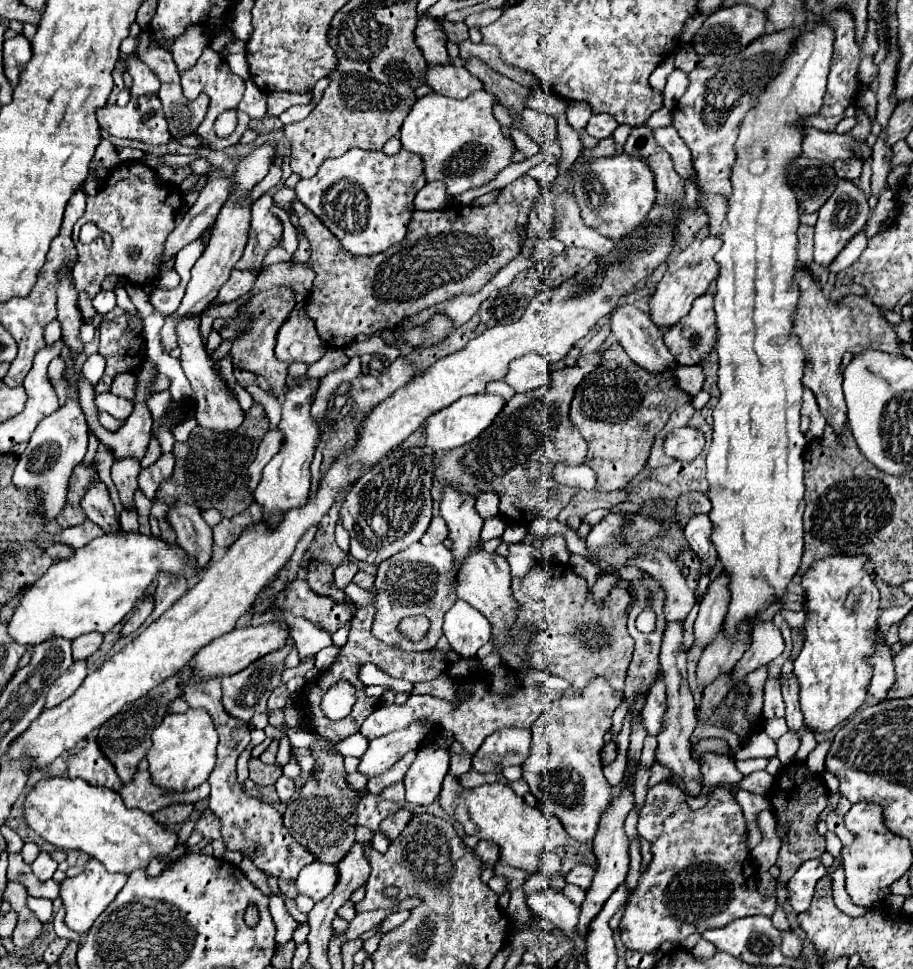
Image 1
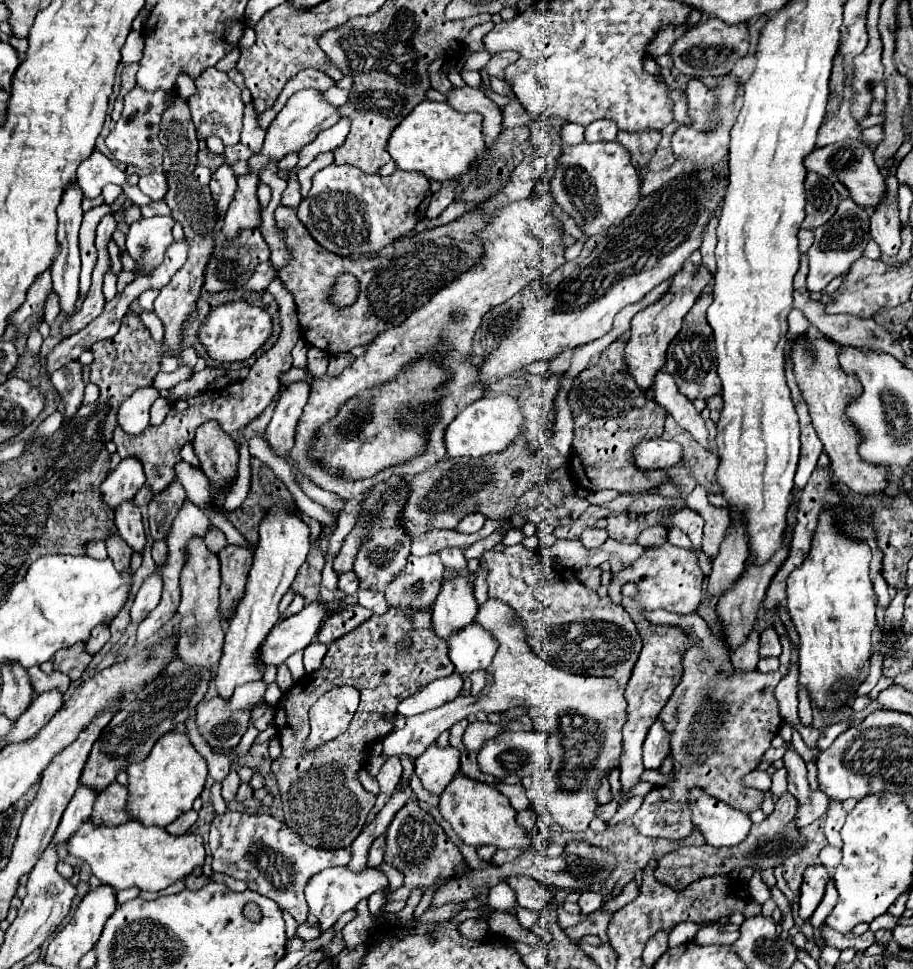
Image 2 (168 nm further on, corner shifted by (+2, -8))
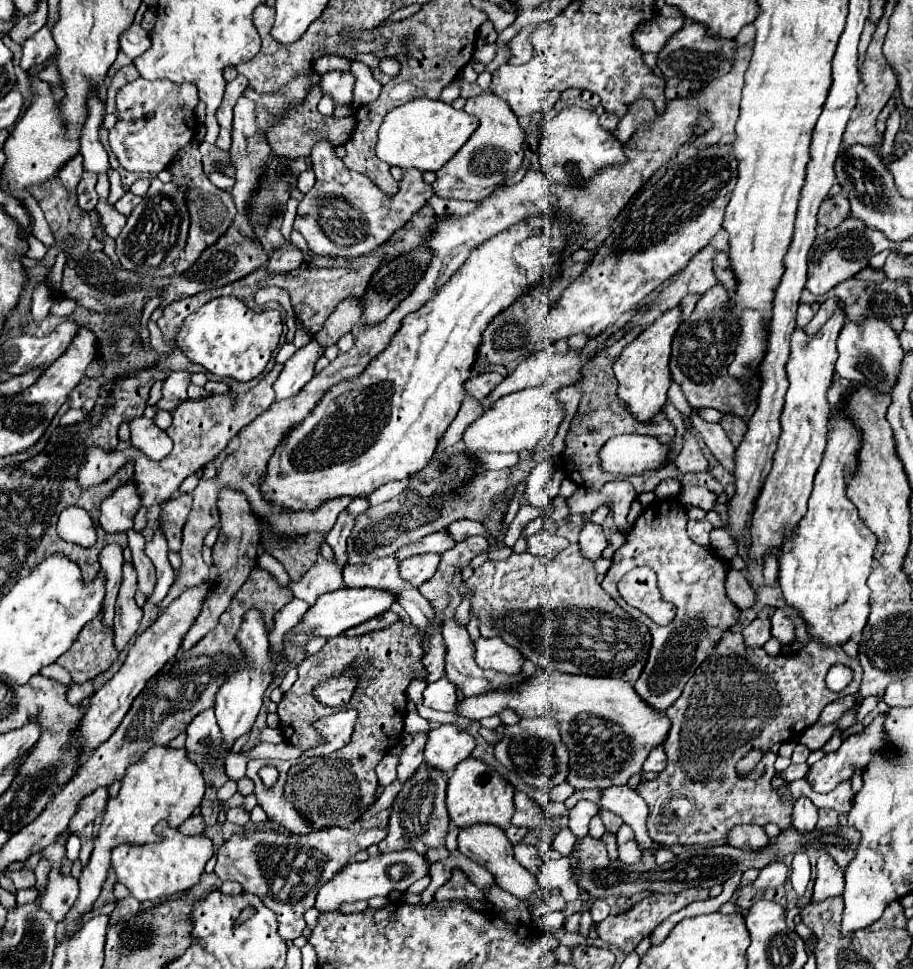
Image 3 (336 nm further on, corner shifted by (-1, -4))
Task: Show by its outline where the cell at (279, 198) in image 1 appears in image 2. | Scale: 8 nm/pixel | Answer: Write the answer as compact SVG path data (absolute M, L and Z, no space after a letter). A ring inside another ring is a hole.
M290 178L290 180L288 180L288 188L282 192L282 204L296 208L296 206L300 204L300 200L302 200L302 196L300 196L298 180L296 180L296 178Z

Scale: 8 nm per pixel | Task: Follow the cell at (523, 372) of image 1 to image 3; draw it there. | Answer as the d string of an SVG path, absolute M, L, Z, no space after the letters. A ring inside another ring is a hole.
M495 372L471 376L465 382L465 394L471 396L471 398L477 398L477 400L483 400L501 380L503 380L503 376L501 374L495 374Z

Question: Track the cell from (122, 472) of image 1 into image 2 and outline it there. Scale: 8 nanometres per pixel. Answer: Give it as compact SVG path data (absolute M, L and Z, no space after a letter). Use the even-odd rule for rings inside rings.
M126 500L126 504L122 502L118 508L116 508L116 530L118 534L126 540L126 544L132 548L132 550L138 550L142 552L144 544L146 544L146 538L144 538L144 526L142 526L142 516L140 516L140 510L138 506L134 504L134 500Z

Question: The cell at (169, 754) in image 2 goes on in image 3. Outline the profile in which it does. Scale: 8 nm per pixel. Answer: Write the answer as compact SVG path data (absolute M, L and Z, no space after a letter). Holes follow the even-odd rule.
M151 748L141 762L133 764L129 772L123 778L121 792L117 798L109 800L97 840L93 846L93 852L89 856L89 862L83 866L79 880L79 896L71 910L65 916L65 934L63 938L73 936L79 930L79 920L83 914L93 910L95 900L101 894L101 888L107 880L107 872L111 868L111 850L121 844L131 846L143 846L143 844L157 844L161 838L155 834L155 826L159 822L167 822L169 828L179 828L193 810L201 804L201 798L205 794L205 780L201 776L201 770L187 758L185 750L173 750L173 748Z

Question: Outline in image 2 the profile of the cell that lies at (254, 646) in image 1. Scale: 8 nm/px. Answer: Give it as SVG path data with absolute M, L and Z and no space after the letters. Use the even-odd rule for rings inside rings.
M316 602L304 606L298 614L274 624L258 650L258 660L268 664L282 664L290 654L304 650L316 636L320 622L330 614L330 606Z

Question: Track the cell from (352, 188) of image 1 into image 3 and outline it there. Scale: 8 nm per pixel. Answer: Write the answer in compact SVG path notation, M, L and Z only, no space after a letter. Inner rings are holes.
M327 140L313 144L311 148L313 172L317 176L315 186L299 202L293 228L303 234L313 254L325 258L357 258L373 248L381 246L391 234L401 228L415 212L419 212L433 196L429 184L423 182L419 170L405 170L395 196L385 196L367 176L349 170L341 158L335 156L335 146Z

